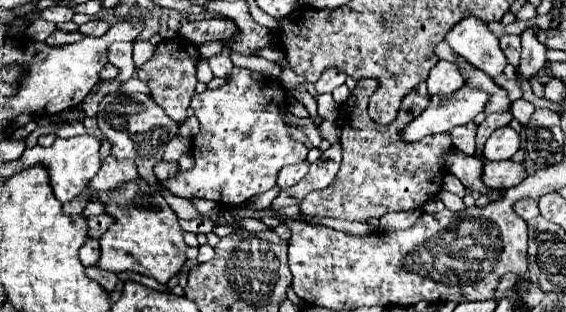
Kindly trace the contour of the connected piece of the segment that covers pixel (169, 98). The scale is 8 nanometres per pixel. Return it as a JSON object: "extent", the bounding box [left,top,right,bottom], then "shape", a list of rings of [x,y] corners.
{"extent":[137,36,199,124],"shape":[[[173,36],[169,40],[163,40],[157,48],[155,54],[137,68],[139,80],[143,80],[149,90],[153,100],[171,116],[177,124],[183,124],[187,120],[187,108],[189,102],[195,94],[195,84],[197,84],[197,62],[199,62],[199,48],[193,42],[187,42],[183,36]]]}

